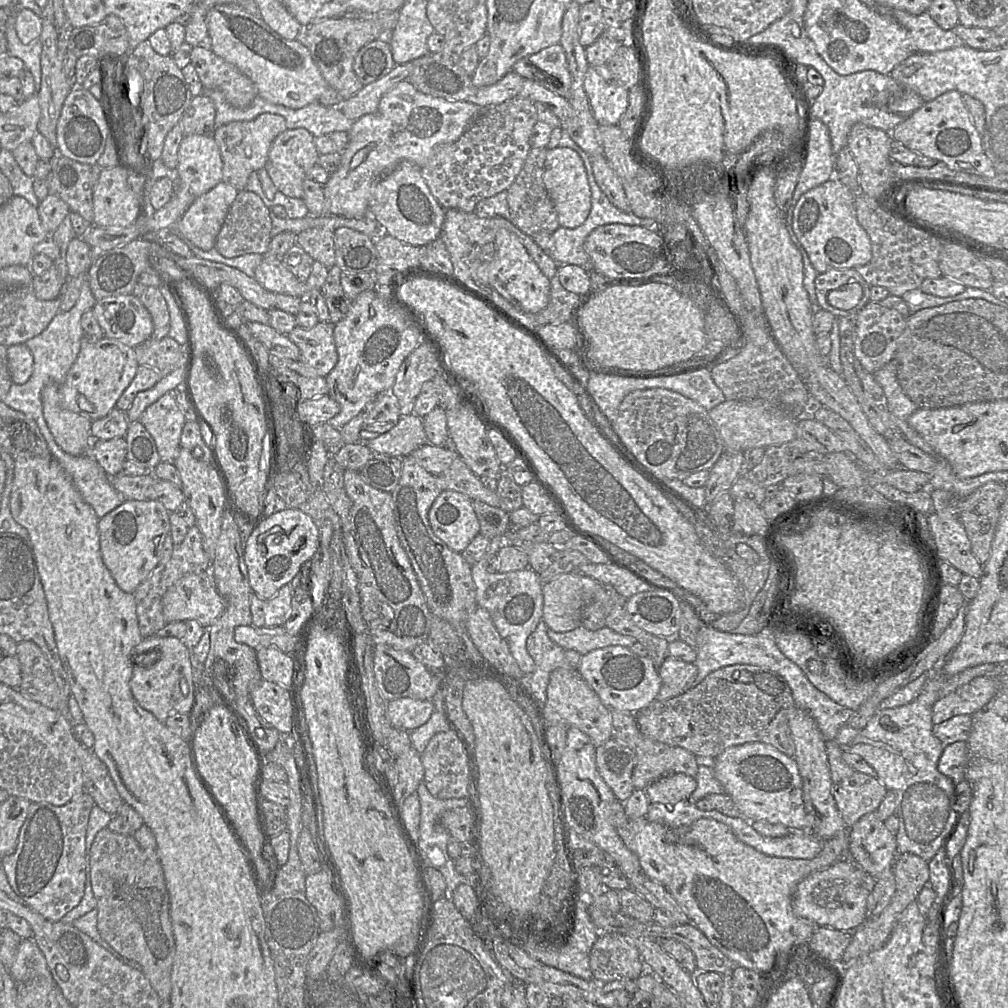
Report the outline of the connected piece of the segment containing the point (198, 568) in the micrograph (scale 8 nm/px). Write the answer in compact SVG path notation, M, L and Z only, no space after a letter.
M194 525L188 529L183 542L174 545L171 559L166 563L160 562L133 593L140 634L143 638L155 635L167 624L163 615L162 599L168 589L186 575L209 571L210 565L210 559L203 548L202 534L199 528Z

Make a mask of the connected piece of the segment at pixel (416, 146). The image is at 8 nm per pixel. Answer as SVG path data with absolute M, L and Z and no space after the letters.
M410 81L397 83L380 100L375 113L366 114L354 121L349 131L349 141L341 152L341 162L338 169L331 173L324 184L324 196L327 208L333 215L346 218L363 217L369 211L370 198L376 185L402 161L410 161L420 167L429 160L435 149L455 142L468 129L481 108L466 101L449 101L434 97L417 90Z

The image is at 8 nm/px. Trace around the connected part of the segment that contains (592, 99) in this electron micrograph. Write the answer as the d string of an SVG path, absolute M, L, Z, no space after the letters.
M589 65L583 88L598 124L617 125L628 107L629 89L615 78L608 65Z

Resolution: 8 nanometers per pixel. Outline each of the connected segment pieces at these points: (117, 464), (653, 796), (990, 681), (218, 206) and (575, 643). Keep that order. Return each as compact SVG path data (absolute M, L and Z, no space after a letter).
M91 434L91 456L109 476L115 476L122 471L123 463L127 460L126 455L125 437L101 440Z
M677 773L661 777L651 783L646 788L646 793L651 803L674 806L678 802L690 798L696 788L695 778Z
M977 677L935 702L932 722L939 725L957 715L972 715L987 705L998 690L996 677Z
M221 181L198 197L176 224L179 235L204 251L215 248L217 235L238 192Z
M582 625L567 632L556 632L548 628L548 637L565 650L575 650L582 656L608 646L624 646L630 648L637 639L619 634L608 627L592 631Z

